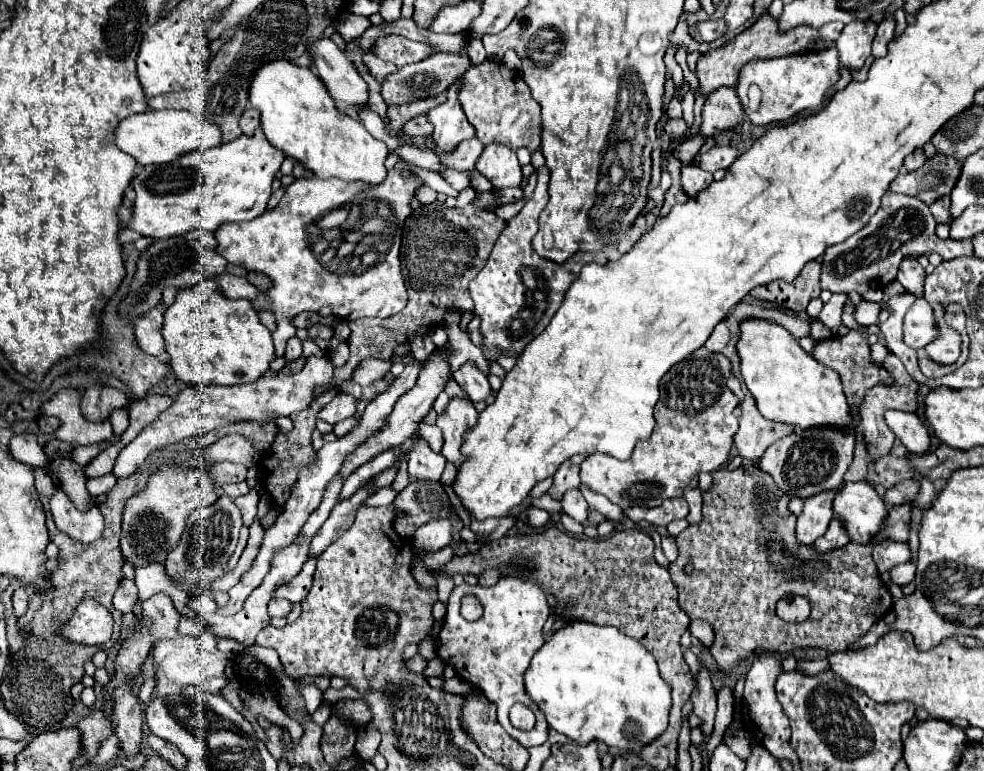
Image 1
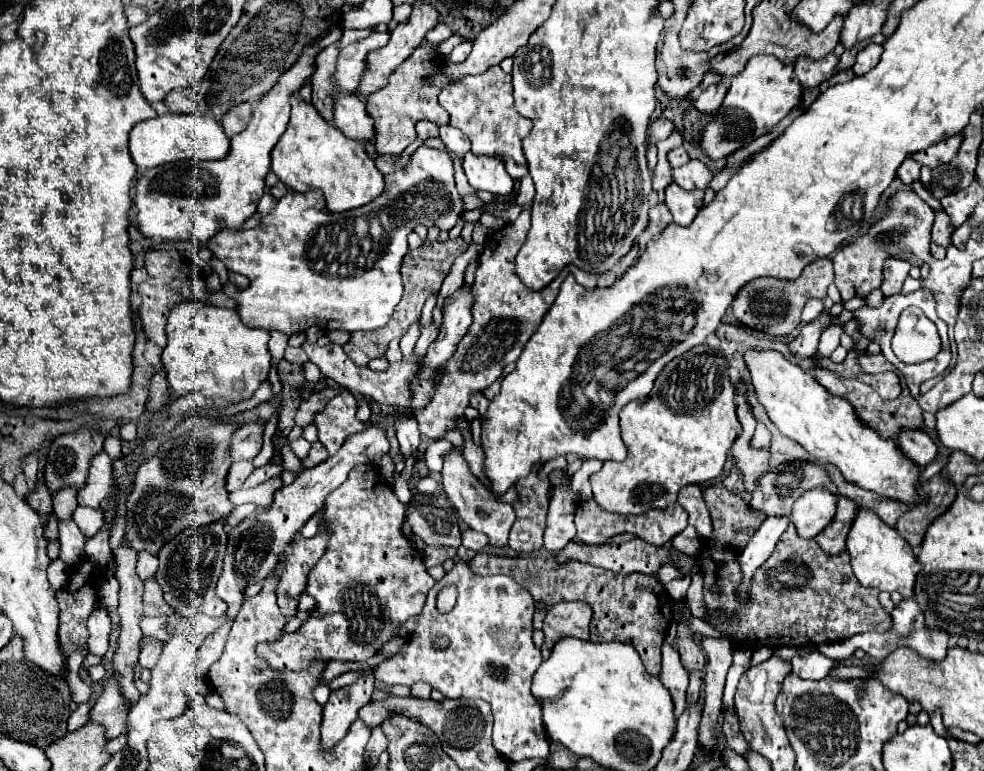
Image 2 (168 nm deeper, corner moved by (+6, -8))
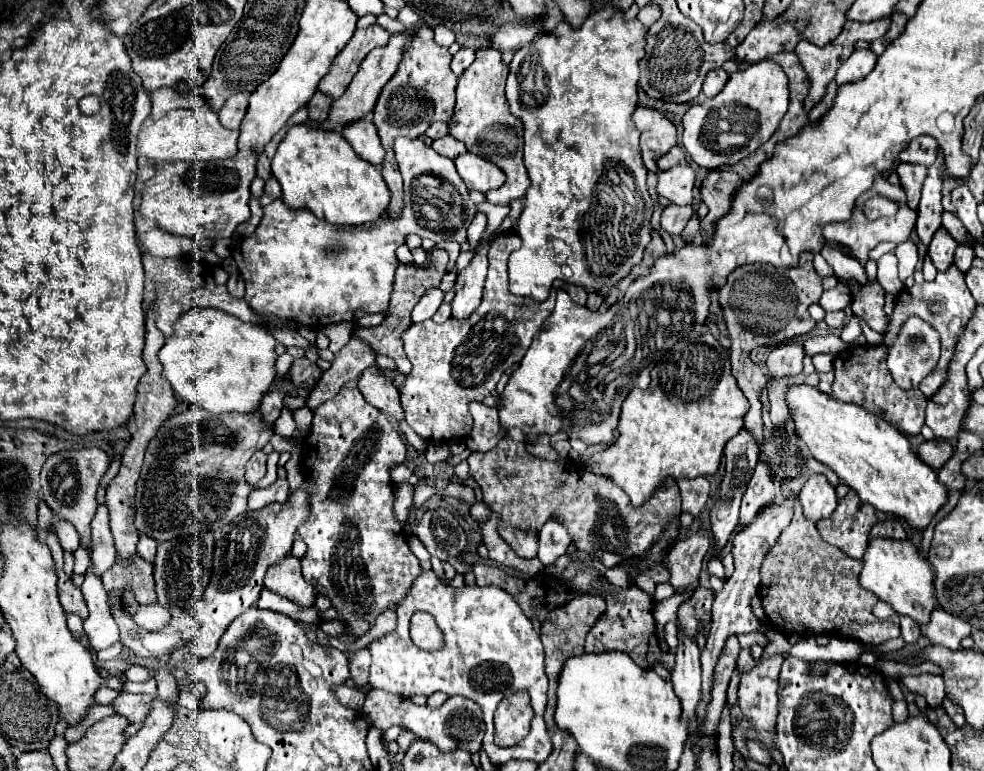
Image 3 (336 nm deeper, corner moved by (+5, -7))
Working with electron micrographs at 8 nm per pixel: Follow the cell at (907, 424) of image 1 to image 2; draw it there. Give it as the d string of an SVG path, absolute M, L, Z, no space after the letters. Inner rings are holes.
M752 349L746 353L746 365L752 375L756 397L766 407L768 417L774 421L780 433L800 443L816 459L838 467L844 479L852 485L874 491L882 499L894 499L900 503L922 501L918 495L922 473L920 465L928 465L938 455L936 443L924 431L904 429L900 433L898 441L906 453L904 455L894 439L886 439L876 429L868 427L856 415L850 401L828 393L808 371L784 359L778 351ZM914 461L918 461L918 465Z

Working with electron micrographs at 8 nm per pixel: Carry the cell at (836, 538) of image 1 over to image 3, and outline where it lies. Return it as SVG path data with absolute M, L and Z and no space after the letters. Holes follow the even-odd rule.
M849 490L849 494L839 500L831 518L817 524L817 530L827 544L837 546L851 558L861 558L875 522L875 508L863 504L859 496L855 496L855 490Z

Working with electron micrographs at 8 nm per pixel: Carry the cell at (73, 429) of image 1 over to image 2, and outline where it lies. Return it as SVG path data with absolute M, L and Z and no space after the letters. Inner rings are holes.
M102 451L94 457L86 487L78 493L78 505L98 509L100 501L108 495L112 485L112 459Z

